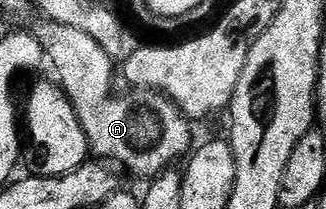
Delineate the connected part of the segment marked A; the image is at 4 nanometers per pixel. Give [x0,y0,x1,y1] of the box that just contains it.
[34,19,194,181]

